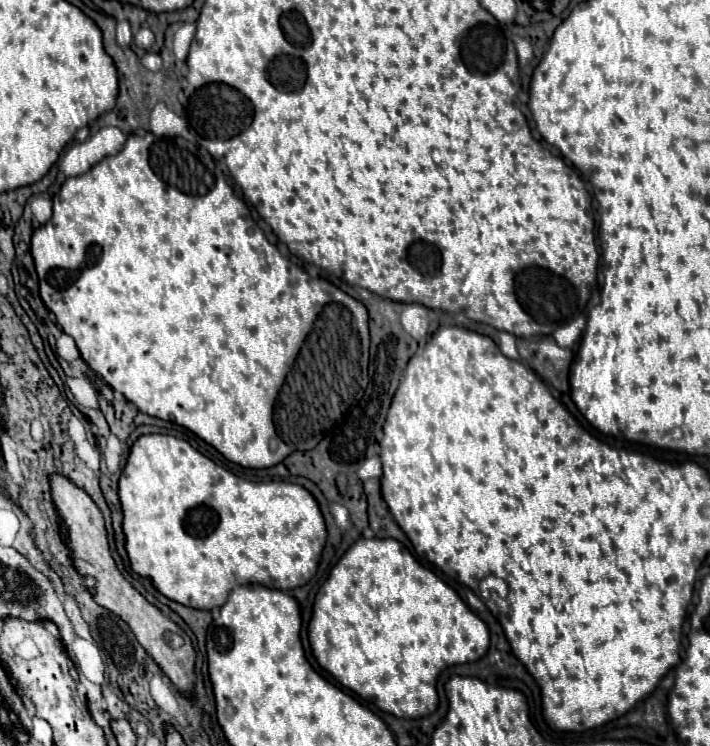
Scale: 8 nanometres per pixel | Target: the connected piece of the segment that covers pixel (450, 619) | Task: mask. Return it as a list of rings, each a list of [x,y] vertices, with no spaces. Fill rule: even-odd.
[[[359,539],[317,591],[309,643],[317,663],[365,703],[395,717],[419,719],[431,715],[439,705],[437,677],[443,669],[477,661],[487,653],[487,631],[487,625],[463,603],[457,591],[419,565],[405,545],[395,539]]]

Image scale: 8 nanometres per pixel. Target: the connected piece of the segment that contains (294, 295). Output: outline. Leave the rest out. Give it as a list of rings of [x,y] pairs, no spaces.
[[[131,133],[127,137],[127,143],[125,147],[117,153],[117,155],[109,155],[105,159],[101,159],[93,169],[89,169],[87,173],[79,175],[79,177],[69,177],[61,191],[59,191],[59,201],[61,201],[61,211],[53,211],[53,217],[47,225],[39,227],[35,233],[33,233],[33,239],[31,239],[31,253],[33,253],[33,259],[35,259],[35,267],[37,267],[37,275],[39,275],[39,291],[41,291],[41,299],[43,303],[47,305],[47,309],[51,309],[57,317],[57,323],[65,329],[67,335],[71,335],[81,351],[81,357],[87,361],[87,365],[99,373],[115,391],[123,393],[127,401],[135,403],[137,409],[141,413],[147,413],[147,415],[153,415],[153,417],[159,417],[163,421],[167,421],[167,417],[171,421],[175,421],[177,425],[183,425],[187,427],[189,431],[193,431],[195,435],[199,435],[203,441],[207,441],[209,445],[213,445],[221,455],[225,455],[229,461],[237,463],[237,465],[243,465],[243,467],[251,467],[251,469],[261,469],[261,467],[273,467],[277,463],[281,463],[289,453],[293,451],[307,451],[307,449],[313,449],[327,433],[339,429],[339,427],[345,427],[345,421],[347,421],[347,415],[351,413],[351,409],[357,405],[361,407],[361,403],[355,403],[355,401],[361,401],[363,397],[363,391],[367,389],[369,385],[369,375],[367,375],[367,367],[369,367],[369,329],[367,329],[367,309],[361,301],[349,297],[347,293],[343,293],[341,289],[337,289],[333,283],[325,281],[322,278],[311,278],[303,269],[299,269],[297,265],[293,265],[287,257],[283,257],[279,253],[279,249],[275,245],[271,245],[265,237],[265,233],[258,227],[257,223],[252,219],[250,210],[235,195],[233,187],[227,183],[225,179],[225,173],[223,173],[223,161],[219,157],[213,157],[209,151],[205,151],[203,147],[199,147],[197,143],[189,143],[185,141],[183,137],[155,137],[153,133],[145,133],[145,135],[135,135]]]

